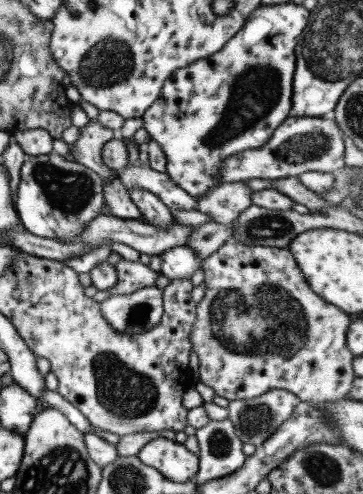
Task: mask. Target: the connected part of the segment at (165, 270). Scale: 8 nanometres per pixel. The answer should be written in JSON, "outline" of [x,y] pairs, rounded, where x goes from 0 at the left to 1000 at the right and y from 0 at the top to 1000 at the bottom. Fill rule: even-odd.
{"outline":[[[510,494],[446,508],[438,522],[438,555],[466,565],[523,561],[529,549],[551,536],[551,526],[540,522],[540,514]]]}

